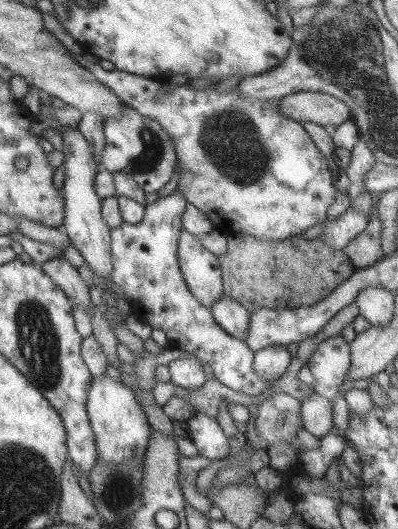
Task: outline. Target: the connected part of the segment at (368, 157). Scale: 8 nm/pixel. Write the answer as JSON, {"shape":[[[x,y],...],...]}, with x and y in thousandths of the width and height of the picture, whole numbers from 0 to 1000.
{"shape":[[[905,257],[902,267],[884,280],[882,308],[867,318],[869,329],[882,340],[874,359],[882,372],[899,371],[899,365],[925,363],[912,352],[917,325],[925,325],[945,308],[940,289],[925,280],[915,261]]]}

